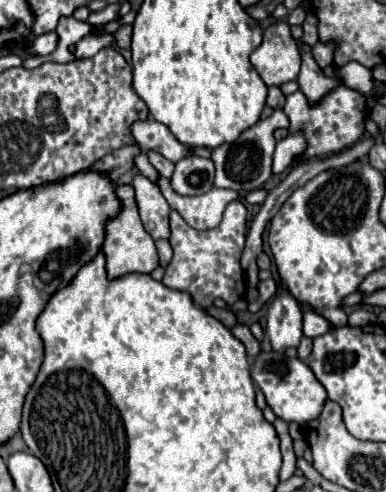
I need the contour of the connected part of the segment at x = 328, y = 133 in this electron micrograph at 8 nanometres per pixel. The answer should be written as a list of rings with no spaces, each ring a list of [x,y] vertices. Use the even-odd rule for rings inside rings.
[[[341,85],[339,89],[331,91],[327,99],[323,99],[317,107],[309,107],[305,95],[301,91],[295,91],[293,95],[287,97],[287,103],[283,107],[283,111],[287,113],[289,121],[291,121],[291,127],[289,131],[297,131],[297,129],[303,129],[305,137],[307,137],[307,143],[309,143],[309,149],[305,151],[303,157],[315,157],[315,155],[331,155],[331,153],[337,153],[349,145],[353,145],[365,131],[363,127],[363,121],[365,121],[365,99],[361,93]]]

